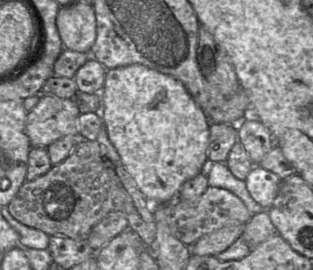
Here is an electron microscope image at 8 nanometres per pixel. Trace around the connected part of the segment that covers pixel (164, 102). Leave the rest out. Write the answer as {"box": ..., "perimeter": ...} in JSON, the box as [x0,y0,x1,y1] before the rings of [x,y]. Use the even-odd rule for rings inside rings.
{"box":[100,64,211,204],"perimeter":[[[141,64],[107,70],[100,97],[100,115],[109,140],[139,190],[153,204],[174,202],[183,184],[199,174],[207,160],[211,123],[200,106],[179,80]]]}

